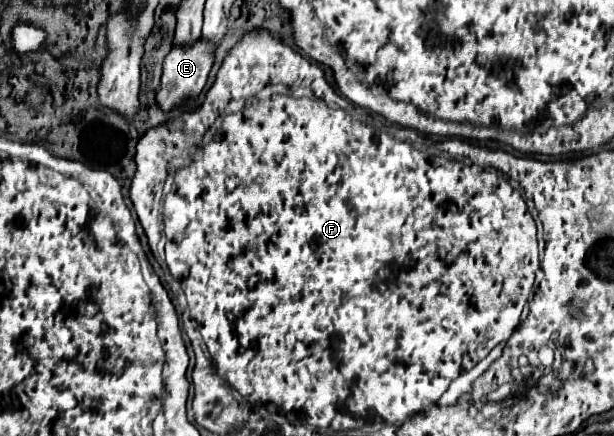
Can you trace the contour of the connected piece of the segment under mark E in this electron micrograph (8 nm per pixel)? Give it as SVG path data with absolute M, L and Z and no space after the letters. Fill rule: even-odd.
M197 41L193 47L173 47L163 63L161 89L157 91L157 105L163 111L173 111L185 101L195 101L207 83L207 75L213 67L211 61L211 45Z

